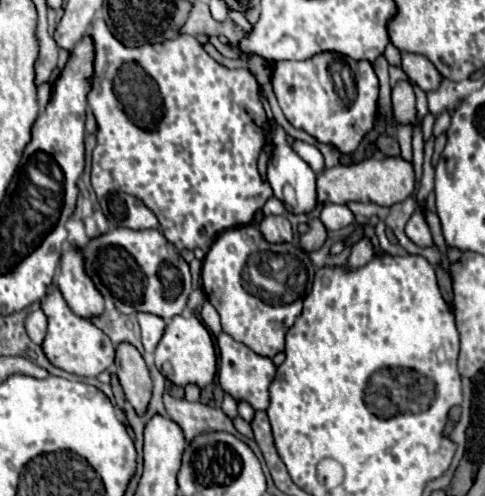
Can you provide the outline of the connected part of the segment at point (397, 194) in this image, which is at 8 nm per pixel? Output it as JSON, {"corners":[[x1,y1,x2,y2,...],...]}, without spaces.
{"corners":[[392,156,392,158,368,158,358,164,350,166,334,166,324,170,318,180,318,202,336,202,336,204,346,204,346,202,372,202,378,206,392,206,396,202,406,200,408,196,414,194,416,188,416,174,412,162,406,162,402,156]]}

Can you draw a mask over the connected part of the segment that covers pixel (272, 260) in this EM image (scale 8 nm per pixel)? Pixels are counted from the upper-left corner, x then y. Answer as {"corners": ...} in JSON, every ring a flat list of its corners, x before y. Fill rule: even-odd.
{"corners":[[254,223,232,228,222,232,214,244,210,246,204,262,202,262,202,286,208,302,218,310,222,320,222,330,234,340,246,344,260,356,274,358,284,352,284,336,288,328,294,324,296,316,302,312,302,302,308,290,312,288,312,280,316,274,316,266,310,262,308,254,296,244,268,244]]}

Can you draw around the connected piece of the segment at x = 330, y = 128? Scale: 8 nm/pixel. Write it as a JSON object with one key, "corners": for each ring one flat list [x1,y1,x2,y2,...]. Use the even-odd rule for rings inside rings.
{"corners":[[322,52,304,62,274,62,272,88,286,120,320,142,352,154,372,128,378,108,378,78,366,60,352,60,336,52]]}

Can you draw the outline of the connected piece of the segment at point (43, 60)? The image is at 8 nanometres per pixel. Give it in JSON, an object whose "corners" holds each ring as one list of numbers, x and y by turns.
{"corners":[[46,20,38,28,38,40,40,40,40,56,36,60,36,84,42,84,50,78,58,62,58,52,60,52,56,40,46,32]]}

